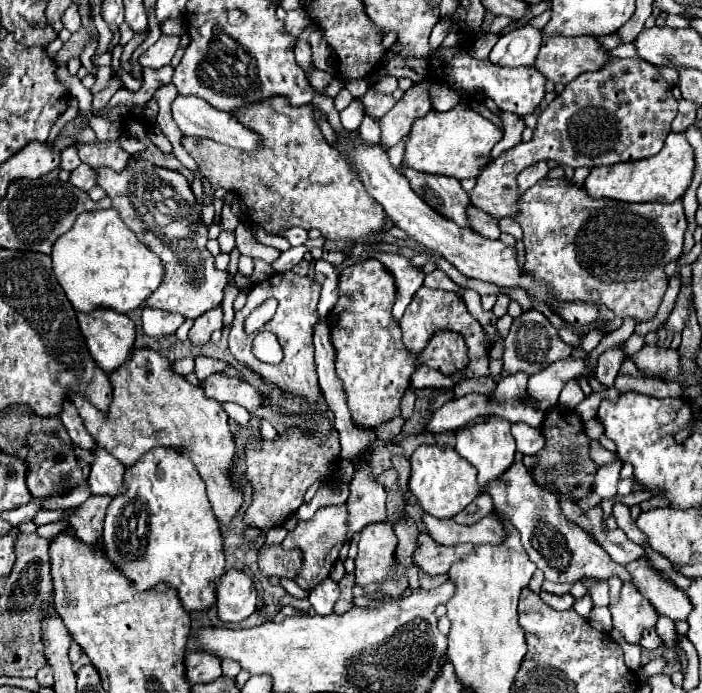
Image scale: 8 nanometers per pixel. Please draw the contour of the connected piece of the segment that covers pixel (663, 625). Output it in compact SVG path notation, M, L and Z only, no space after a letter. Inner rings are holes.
M661 616L661 618L657 620L655 630L657 630L657 634L663 638L663 644L665 644L665 646L669 646L669 648L677 650L677 648L675 648L675 638L677 638L677 632L675 632L675 624L673 624L673 620L671 620L671 618Z

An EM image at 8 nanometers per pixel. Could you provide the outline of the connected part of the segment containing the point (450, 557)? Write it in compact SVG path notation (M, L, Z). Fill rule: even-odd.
M419 532L417 542L419 544L413 554L413 562L419 566L419 570L423 570L425 574L431 574L431 576L445 574L451 568L451 564L467 552L467 546L455 546L455 548L441 546L425 532Z

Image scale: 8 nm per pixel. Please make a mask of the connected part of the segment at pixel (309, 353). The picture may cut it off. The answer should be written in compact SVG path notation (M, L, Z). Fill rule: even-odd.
M285 272L285 274L273 274L271 278L263 280L263 284L255 284L247 296L247 304L235 312L235 322L229 334L229 352L233 354L233 358L243 364L245 368L249 368L251 372L255 372L265 384L293 394L309 404L315 404L321 400L321 388L317 382L317 370L315 370L315 360L313 360L313 328L317 322L325 320L319 312L317 312L317 304L321 298L321 284L311 280L309 276L299 276L295 272ZM275 298L279 302L275 316L263 326L263 330L273 332L283 348L283 360L277 366L265 364L261 360L257 360L251 352L251 344L255 334L247 334L243 328L245 318L257 308L261 306L265 300Z

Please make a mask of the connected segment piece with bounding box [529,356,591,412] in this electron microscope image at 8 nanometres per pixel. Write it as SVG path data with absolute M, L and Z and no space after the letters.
M589 356L583 358L565 358L561 362L555 362L551 366L547 366L545 370L541 370L539 374L533 374L529 378L529 394L533 400L539 402L539 410L547 410L553 408L557 404L559 392L563 390L563 386L577 378L577 374L587 372L587 366L591 366Z

